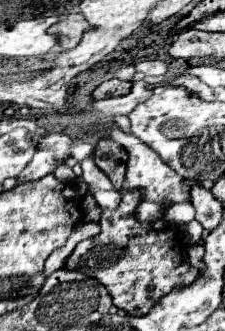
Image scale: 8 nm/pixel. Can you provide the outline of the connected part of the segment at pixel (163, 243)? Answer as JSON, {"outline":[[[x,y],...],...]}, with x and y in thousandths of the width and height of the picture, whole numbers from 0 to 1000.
{"outline":[[[542,595],[524,631],[462,631],[444,686],[453,704],[418,722],[347,734],[293,813],[347,813],[453,861],[498,891],[498,915],[569,952],[649,952],[711,897],[791,861],[844,861],[880,837],[880,813],[836,801],[827,758],[773,722],[773,704],[684,674],[640,674],[587,644],[613,625],[613,595]]]}

